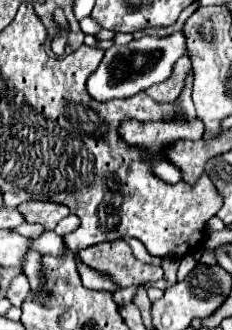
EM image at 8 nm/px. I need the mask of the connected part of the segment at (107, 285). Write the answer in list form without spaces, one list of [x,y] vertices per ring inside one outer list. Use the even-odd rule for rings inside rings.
[[[78,261],[78,273],[80,273],[80,279],[82,279],[82,285],[86,289],[98,289],[98,291],[116,291],[118,287],[110,281],[110,277],[102,275],[102,273],[96,273],[94,269],[82,265],[82,261]]]

